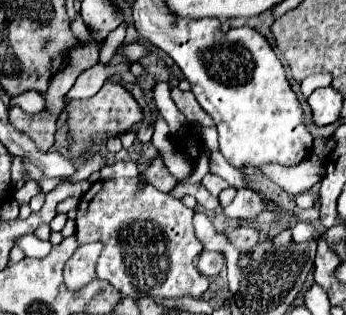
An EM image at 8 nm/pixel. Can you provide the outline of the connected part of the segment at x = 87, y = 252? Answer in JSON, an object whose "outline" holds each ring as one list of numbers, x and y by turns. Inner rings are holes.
{"outline":[[93,242,93,244,77,248,75,254,67,260,65,270,63,270,63,278,65,278,65,286,69,290,81,290,91,280,97,280,95,266,97,266,97,258,99,258,101,250,103,250,103,244]]}

